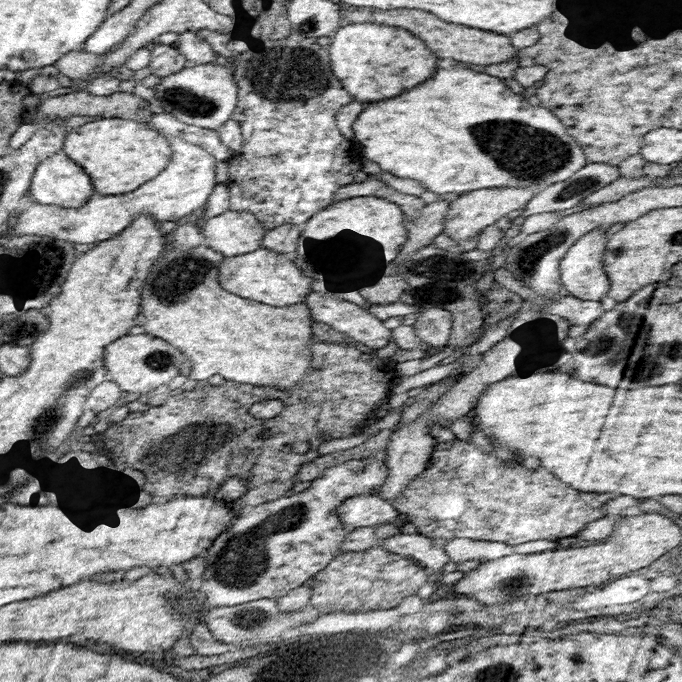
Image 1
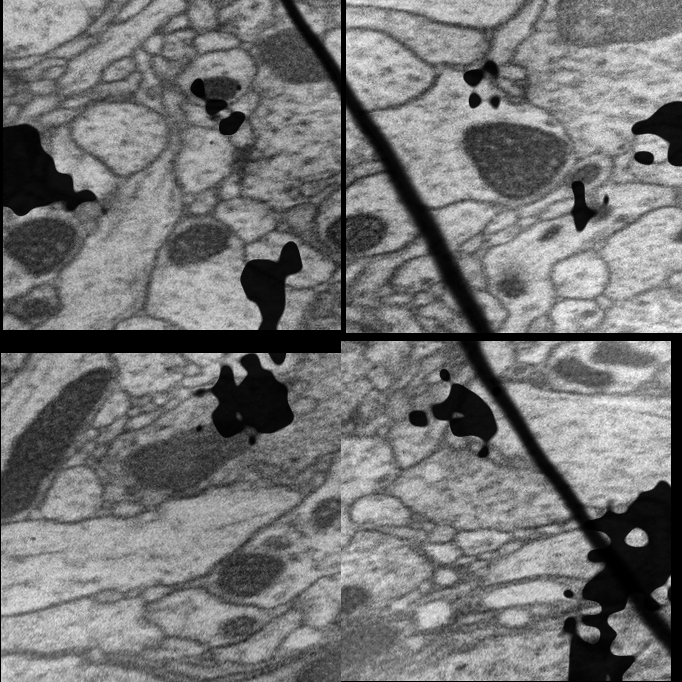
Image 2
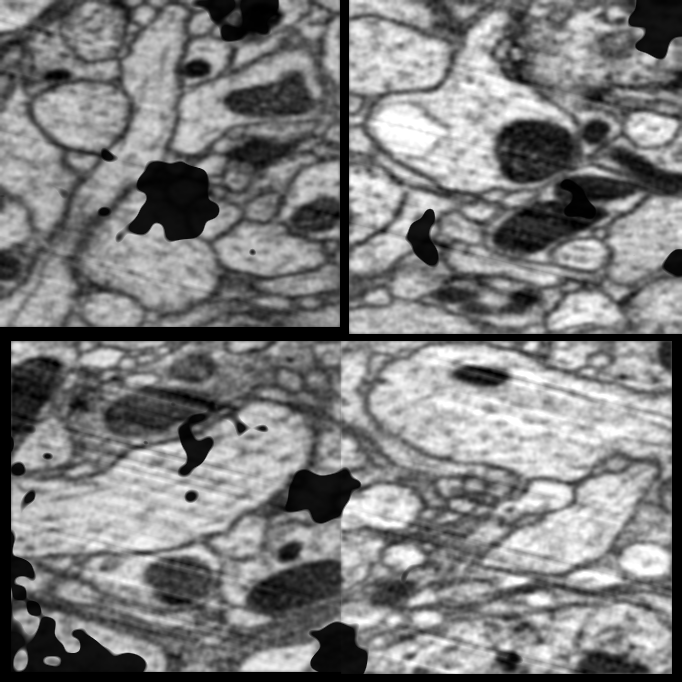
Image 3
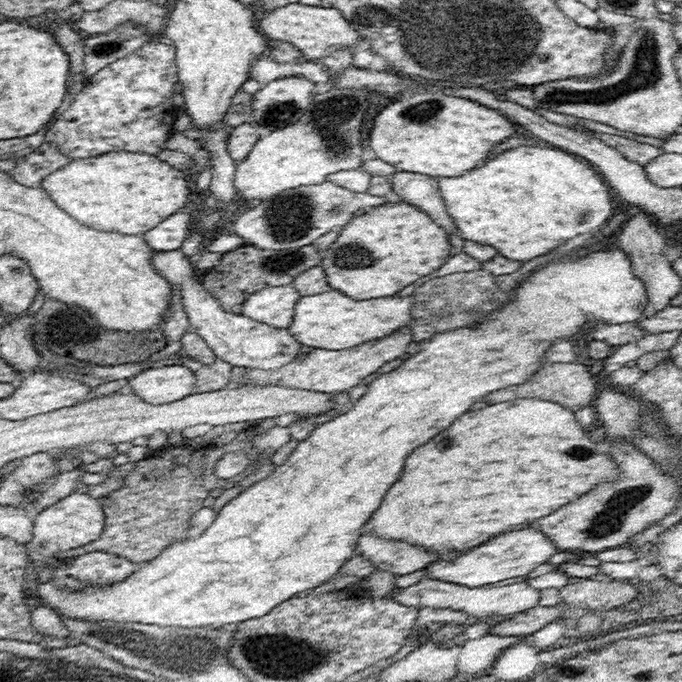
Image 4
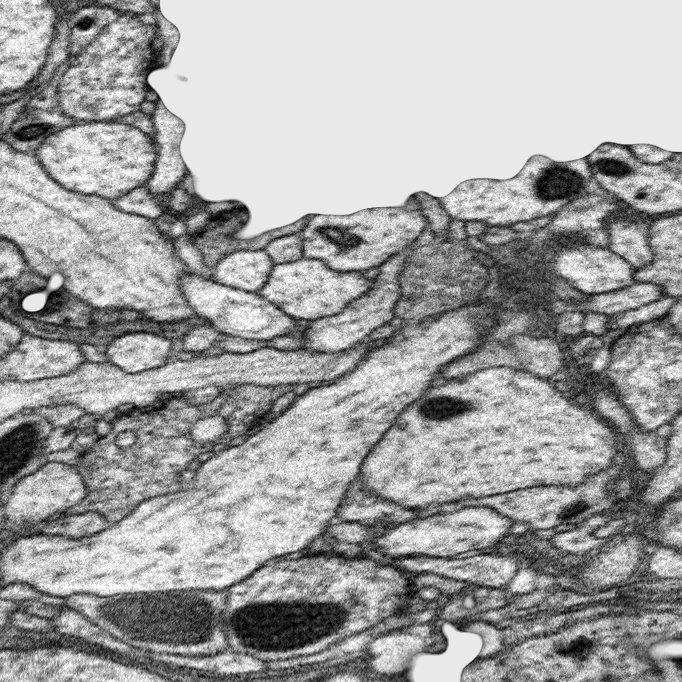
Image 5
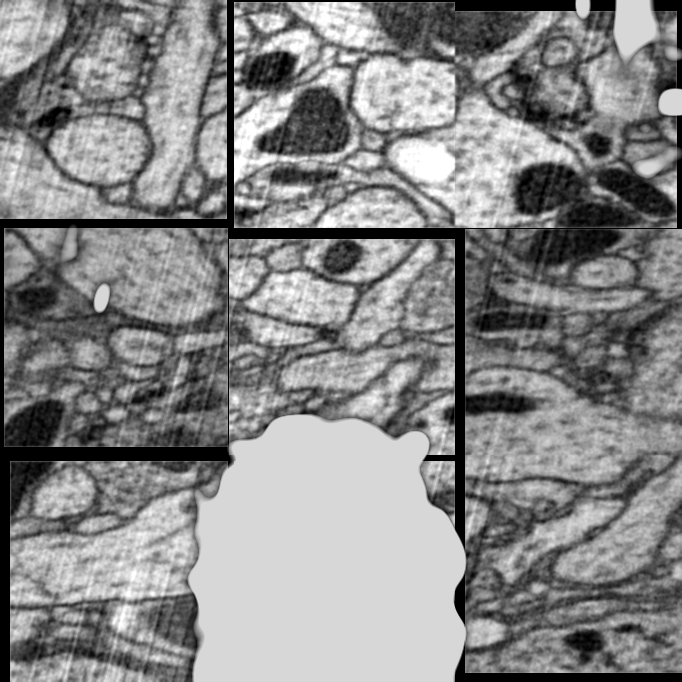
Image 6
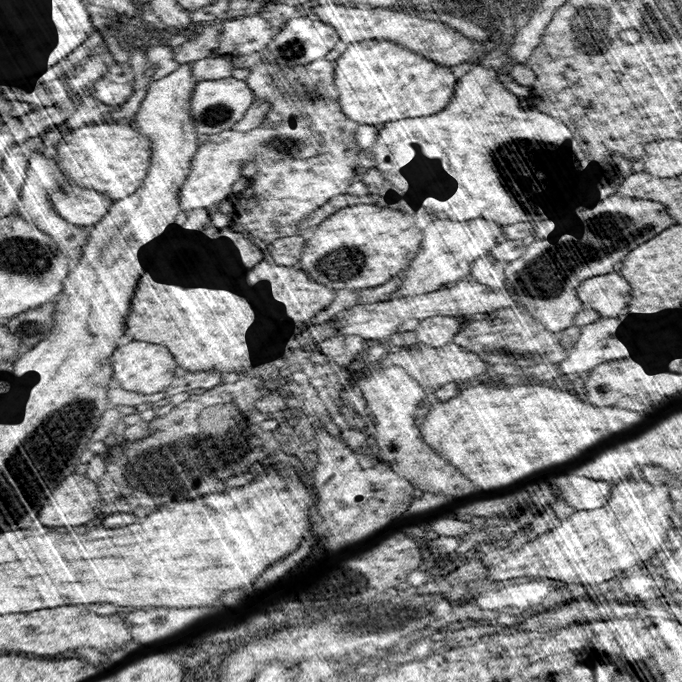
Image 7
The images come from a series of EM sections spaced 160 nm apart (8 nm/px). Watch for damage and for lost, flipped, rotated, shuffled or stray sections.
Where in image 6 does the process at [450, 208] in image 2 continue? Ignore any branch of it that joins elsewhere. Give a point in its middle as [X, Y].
[379, 311]

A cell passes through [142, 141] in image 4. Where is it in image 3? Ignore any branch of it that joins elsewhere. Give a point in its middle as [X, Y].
[96, 31]

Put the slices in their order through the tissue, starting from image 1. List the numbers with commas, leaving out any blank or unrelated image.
1, 2, 7, 3, 6, 5, 4

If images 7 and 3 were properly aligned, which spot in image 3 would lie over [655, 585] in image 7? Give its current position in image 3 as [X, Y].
[617, 576]

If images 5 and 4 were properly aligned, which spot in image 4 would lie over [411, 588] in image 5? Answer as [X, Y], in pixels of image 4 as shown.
[437, 616]

